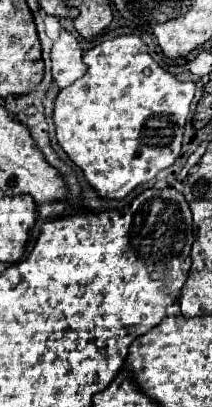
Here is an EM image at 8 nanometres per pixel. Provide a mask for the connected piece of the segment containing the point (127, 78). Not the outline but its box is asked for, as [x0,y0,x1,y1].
[54,35,194,199]

